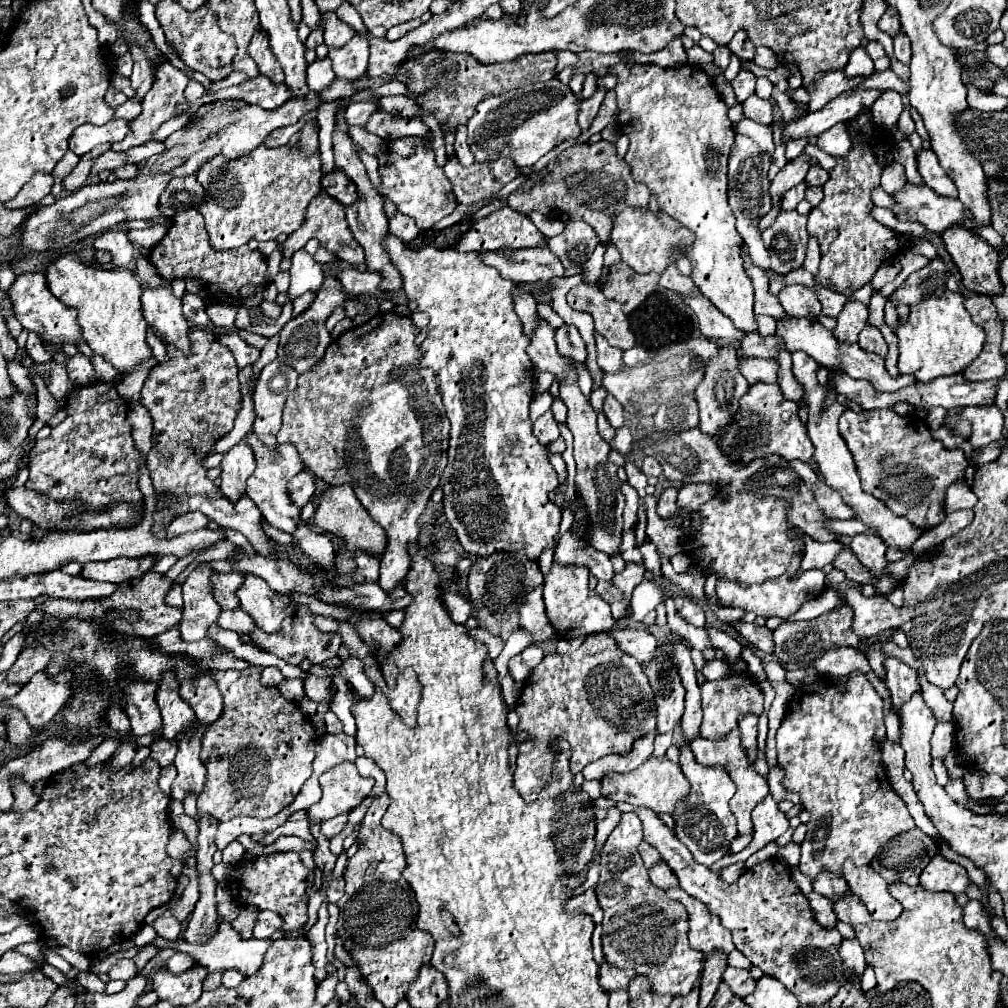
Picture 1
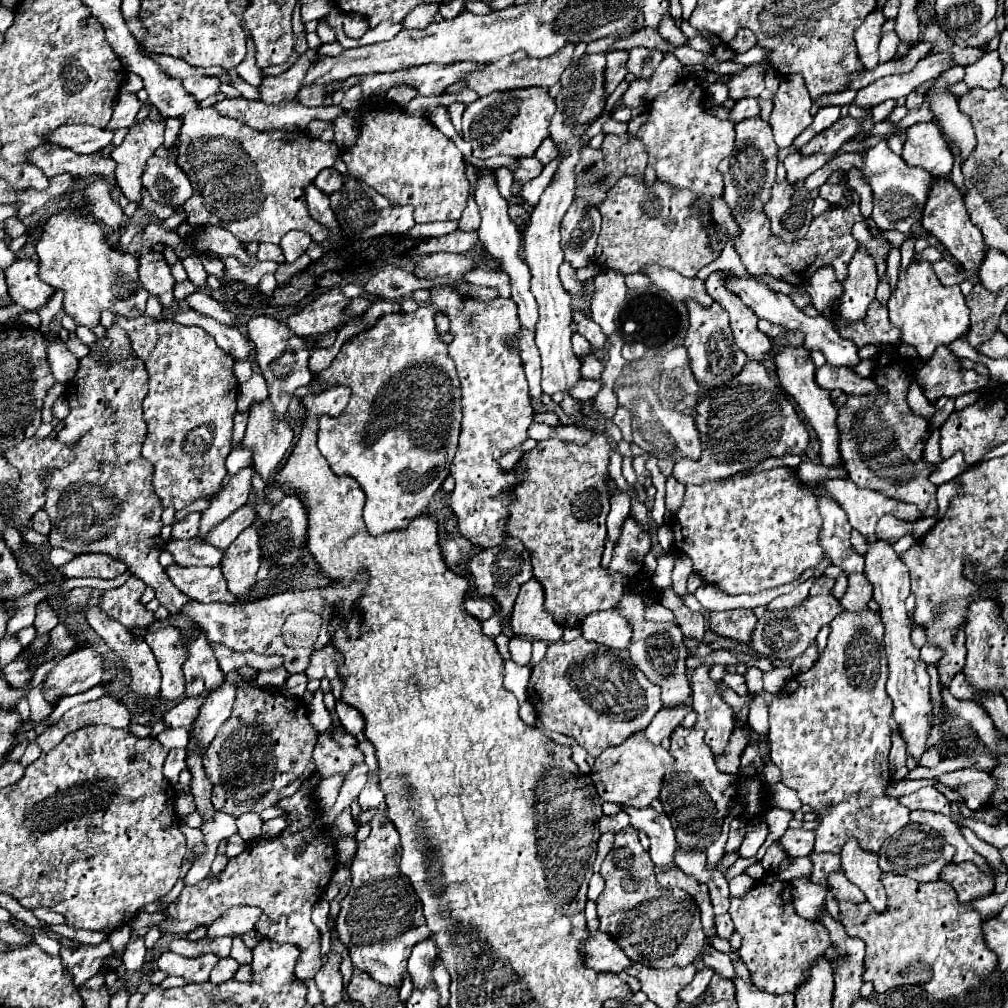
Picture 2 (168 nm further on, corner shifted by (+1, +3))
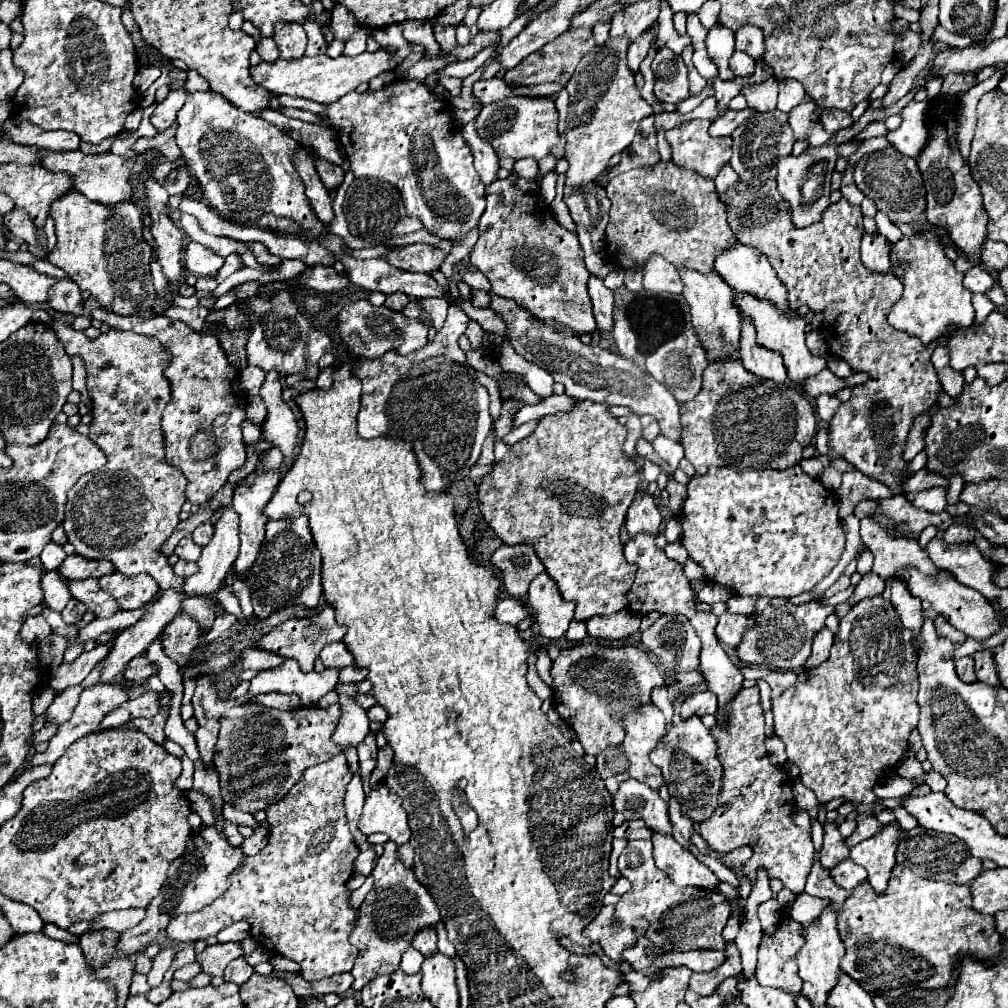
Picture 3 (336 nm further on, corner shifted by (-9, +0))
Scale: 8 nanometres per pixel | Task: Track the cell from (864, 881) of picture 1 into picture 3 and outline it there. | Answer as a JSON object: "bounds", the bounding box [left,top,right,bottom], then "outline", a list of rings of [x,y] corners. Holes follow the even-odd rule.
{"bounds":[851,824,897,894],"outline":[[[887,824],[879,834],[851,848],[851,860],[869,872],[867,882],[877,894],[883,894],[883,890],[887,890],[887,882],[895,866],[897,836],[897,828],[893,828],[893,824]]]}

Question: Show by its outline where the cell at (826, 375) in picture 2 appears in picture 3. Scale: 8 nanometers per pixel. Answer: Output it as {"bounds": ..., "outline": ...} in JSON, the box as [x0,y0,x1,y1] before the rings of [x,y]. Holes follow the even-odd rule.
{"bounds":[803,368,847,398],"outline":[[[825,368],[823,372],[819,372],[819,374],[815,374],[813,378],[807,378],[805,380],[805,384],[803,384],[803,390],[809,394],[809,396],[813,396],[813,398],[817,398],[819,394],[837,394],[839,390],[843,390],[843,388],[847,388],[847,382],[845,382],[845,378],[839,378],[839,376],[835,376],[829,368]]]}

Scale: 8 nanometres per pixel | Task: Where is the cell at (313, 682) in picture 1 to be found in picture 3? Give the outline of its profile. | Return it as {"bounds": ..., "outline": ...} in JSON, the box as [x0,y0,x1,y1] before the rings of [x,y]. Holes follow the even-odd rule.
{"bounds":[321,642,353,668],"outline":[[[333,642],[333,644],[327,644],[323,650],[321,650],[321,660],[327,668],[345,668],[345,666],[351,666],[353,664],[353,656],[349,654],[347,646],[343,642]]]}

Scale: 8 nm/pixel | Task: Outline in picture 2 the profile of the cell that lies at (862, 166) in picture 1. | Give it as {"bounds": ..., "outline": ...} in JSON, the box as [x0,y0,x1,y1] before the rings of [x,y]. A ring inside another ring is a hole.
{"bounds":[807,267,843,315],"outline":[[[823,267],[815,273],[815,277],[807,285],[807,293],[811,295],[813,307],[823,315],[823,311],[829,307],[833,299],[839,299],[843,293],[843,285],[835,279],[835,273],[831,267]]]}

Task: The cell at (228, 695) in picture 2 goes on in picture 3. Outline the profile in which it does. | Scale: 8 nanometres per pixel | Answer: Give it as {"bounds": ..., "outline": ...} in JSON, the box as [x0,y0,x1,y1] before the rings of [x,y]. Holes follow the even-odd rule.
{"bounds":[249,660,339,706],"outline":[[[285,660],[281,666],[263,670],[259,672],[251,684],[249,684],[249,696],[257,694],[269,694],[269,692],[279,692],[279,694],[299,694],[303,706],[315,706],[321,696],[331,692],[337,686],[337,676],[339,670],[323,670],[321,674],[317,672],[301,672],[299,664],[295,660]]]}

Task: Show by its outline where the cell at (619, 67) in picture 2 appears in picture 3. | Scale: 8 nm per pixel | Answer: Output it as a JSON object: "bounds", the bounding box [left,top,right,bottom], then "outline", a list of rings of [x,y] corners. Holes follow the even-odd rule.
{"bounds":[627,30,653,74],"outline":[[[645,30],[635,42],[631,42],[629,52],[627,52],[627,64],[629,64],[629,68],[633,70],[633,74],[639,72],[639,64],[641,64],[641,60],[647,56],[647,50],[649,50],[651,40],[653,40],[653,36],[649,34],[649,30]]]}

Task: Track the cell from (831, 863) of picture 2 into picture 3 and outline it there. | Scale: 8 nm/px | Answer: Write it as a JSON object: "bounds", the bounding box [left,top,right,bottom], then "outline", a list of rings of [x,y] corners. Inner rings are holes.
{"bounds":[821,822,849,870],"outline":[[[825,822],[825,842],[821,848],[821,866],[825,870],[835,868],[843,858],[849,856],[849,848],[843,844],[843,836],[835,822]]]}

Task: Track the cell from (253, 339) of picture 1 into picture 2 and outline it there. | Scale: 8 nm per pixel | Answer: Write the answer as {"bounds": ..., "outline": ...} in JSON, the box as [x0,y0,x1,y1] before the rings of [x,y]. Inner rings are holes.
{"bounds":[187,291,235,325],"outline":[[[195,291],[195,293],[191,293],[187,299],[187,305],[189,307],[193,307],[193,309],[197,309],[199,313],[205,313],[205,315],[209,315],[209,317],[213,317],[213,319],[217,319],[219,323],[225,323],[225,325],[235,325],[235,317],[219,303],[219,301],[215,301],[211,295],[207,295],[207,293],[201,293],[201,291]]]}

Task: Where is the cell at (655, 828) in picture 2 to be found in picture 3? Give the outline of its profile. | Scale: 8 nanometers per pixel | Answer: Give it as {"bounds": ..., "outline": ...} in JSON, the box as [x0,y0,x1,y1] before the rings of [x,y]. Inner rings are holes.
{"bounds":[613,778,671,834],"outline":[[[629,778],[619,786],[617,794],[613,796],[613,806],[625,816],[625,820],[641,818],[649,830],[671,834],[667,804],[659,798],[657,790],[651,790],[637,780]]]}

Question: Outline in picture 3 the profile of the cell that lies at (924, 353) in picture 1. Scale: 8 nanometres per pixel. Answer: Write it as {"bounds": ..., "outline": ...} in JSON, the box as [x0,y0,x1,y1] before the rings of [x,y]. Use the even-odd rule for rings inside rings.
{"bounds":[887,232,975,342],"outline":[[[931,232],[917,234],[913,240],[901,238],[893,248],[893,272],[901,278],[905,290],[901,300],[889,312],[887,322],[911,336],[917,336],[921,342],[947,340],[959,330],[971,328],[975,320],[975,310],[971,304],[973,292],[969,292],[961,280],[963,274],[953,268],[953,262],[943,254],[943,244]]]}

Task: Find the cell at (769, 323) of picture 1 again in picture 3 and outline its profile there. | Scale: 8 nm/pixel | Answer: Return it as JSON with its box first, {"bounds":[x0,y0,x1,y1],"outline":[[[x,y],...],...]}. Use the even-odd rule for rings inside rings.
{"bounds":[735,292,827,384],"outline":[[[735,292],[735,306],[739,308],[741,316],[747,314],[753,320],[753,326],[757,330],[757,342],[761,346],[769,348],[769,350],[781,352],[789,380],[793,380],[797,384],[803,384],[807,378],[819,374],[827,366],[825,358],[813,356],[805,346],[805,320],[803,320],[803,316],[799,316],[799,314],[785,316],[771,302],[763,302],[763,300],[753,298],[751,294],[739,294],[739,292]]]}

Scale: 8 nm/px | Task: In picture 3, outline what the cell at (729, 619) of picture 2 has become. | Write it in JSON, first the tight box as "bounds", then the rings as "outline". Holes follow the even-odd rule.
{"bounds":[715,612,753,648],"outline":[[[725,612],[719,616],[715,634],[721,644],[735,648],[735,646],[739,646],[739,640],[743,640],[743,634],[747,634],[747,630],[751,630],[751,626],[753,626],[753,616]]]}

